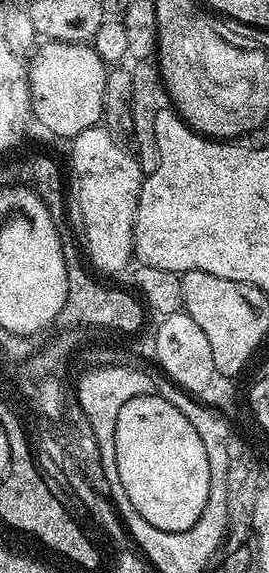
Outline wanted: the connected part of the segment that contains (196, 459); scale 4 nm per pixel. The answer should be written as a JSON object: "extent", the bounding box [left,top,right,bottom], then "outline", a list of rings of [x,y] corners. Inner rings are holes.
{"extent":[114,396,208,533],"outline":[[[158,396],[133,397],[120,407],[114,440],[116,467],[132,507],[152,527],[160,527],[165,533],[188,531],[200,519],[204,503],[208,503],[208,455],[204,455],[198,429],[180,415],[173,402]]]}

